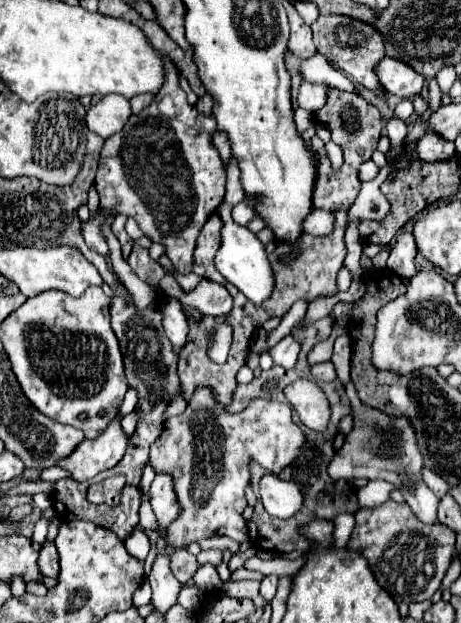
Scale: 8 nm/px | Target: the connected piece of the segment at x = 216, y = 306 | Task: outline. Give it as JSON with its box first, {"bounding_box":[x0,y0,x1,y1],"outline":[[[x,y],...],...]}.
{"bounding_box":[158,276,234,316],"outline":[[[164,276],[158,286],[170,298],[174,296],[176,300],[180,300],[184,308],[196,308],[200,314],[208,314],[208,316],[226,316],[234,304],[228,290],[210,280],[200,280],[200,284],[190,292],[184,292],[174,282],[174,276]]]}

